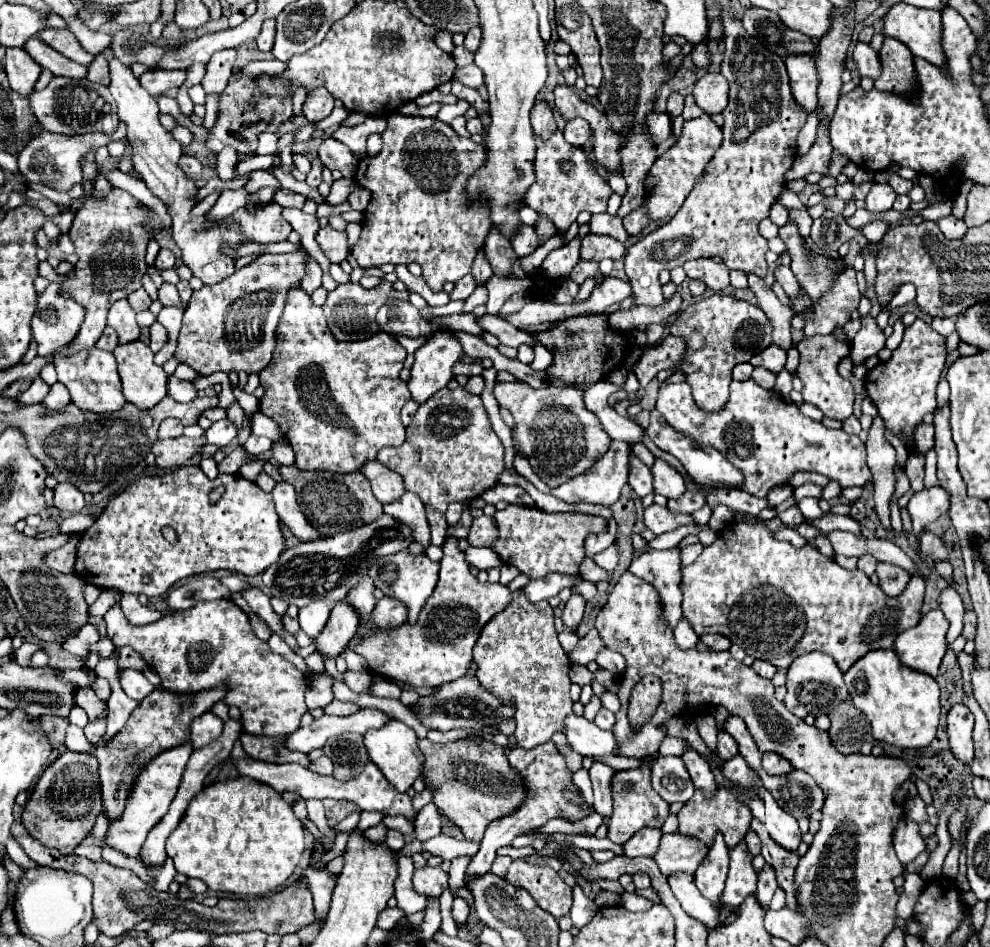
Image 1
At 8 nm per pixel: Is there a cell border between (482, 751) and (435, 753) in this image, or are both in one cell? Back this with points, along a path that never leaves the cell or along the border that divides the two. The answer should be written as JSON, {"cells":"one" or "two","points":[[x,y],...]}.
{"cells":"one","points":[[459,753]]}

